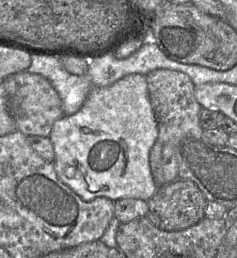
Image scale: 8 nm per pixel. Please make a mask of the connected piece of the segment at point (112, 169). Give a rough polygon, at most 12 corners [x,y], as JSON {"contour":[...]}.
{"contour":[[146,76],[93,87],[49,135],[84,201],[148,201]]}

